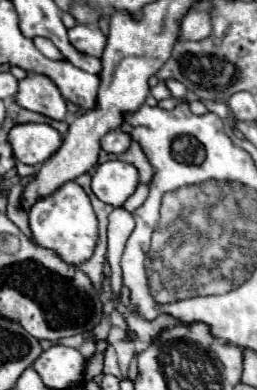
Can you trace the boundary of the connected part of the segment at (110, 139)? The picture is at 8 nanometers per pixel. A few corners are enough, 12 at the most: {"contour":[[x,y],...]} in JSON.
{"contour":[[114,129],[102,137],[106,153],[120,155],[128,149],[128,133]]}

